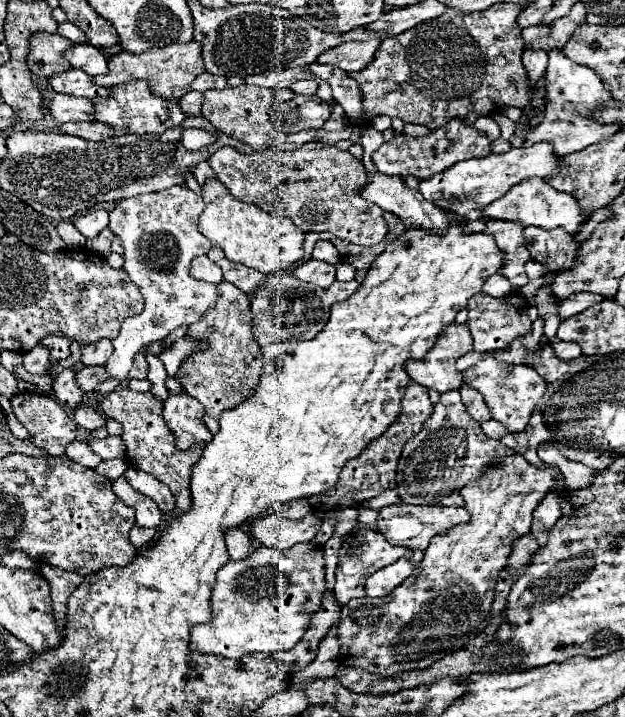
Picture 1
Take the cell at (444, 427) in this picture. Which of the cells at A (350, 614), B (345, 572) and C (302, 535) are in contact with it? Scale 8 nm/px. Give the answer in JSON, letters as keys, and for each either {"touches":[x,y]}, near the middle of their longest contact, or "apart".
{"A":{"touches":[479,476]},"B":"apart","C":"apart"}

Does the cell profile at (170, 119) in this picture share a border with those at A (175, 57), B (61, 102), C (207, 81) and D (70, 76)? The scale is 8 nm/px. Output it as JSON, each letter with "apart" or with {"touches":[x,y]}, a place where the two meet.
{"A":{"touches":[149,88]},"B":{"touches":[93,109]},"C":"apart","D":{"touches":[103,97]}}

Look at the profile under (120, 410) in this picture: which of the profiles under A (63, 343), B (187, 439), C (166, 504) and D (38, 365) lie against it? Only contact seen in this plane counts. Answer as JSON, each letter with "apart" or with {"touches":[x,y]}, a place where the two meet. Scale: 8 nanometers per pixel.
{"A":"apart","B":{"touches":[174,434]},"C":{"touches":[157,480]},"D":"apart"}

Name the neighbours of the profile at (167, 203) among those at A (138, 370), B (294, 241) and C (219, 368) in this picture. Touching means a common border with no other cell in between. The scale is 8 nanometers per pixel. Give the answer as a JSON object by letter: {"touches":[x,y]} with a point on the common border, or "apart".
{"A":{"touches":[132,362]},"B":{"touches":[198,221]},"C":{"touches":[209,309]}}

